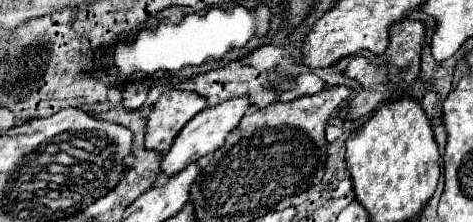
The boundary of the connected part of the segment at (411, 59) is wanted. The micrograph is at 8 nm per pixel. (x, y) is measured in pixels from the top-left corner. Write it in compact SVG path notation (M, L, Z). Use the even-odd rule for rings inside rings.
M399 20L389 28L389 46L381 56L373 56L371 52L359 52L359 54L351 56L343 74L347 78L357 80L361 84L361 88L359 88L357 96L339 110L339 116L343 120L357 120L359 116L373 112L377 106L381 106L385 100L389 100L393 96L393 92L409 88L419 76L423 36L425 36L425 26L421 22Z

